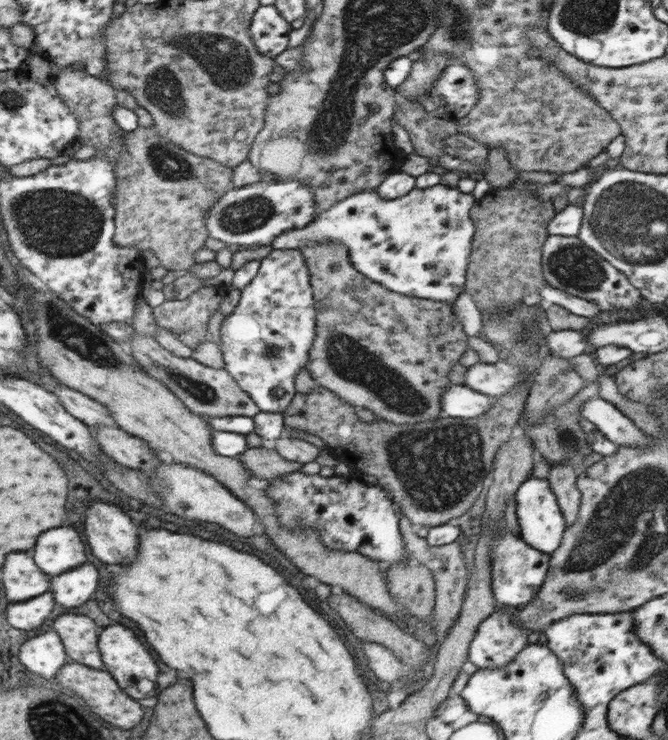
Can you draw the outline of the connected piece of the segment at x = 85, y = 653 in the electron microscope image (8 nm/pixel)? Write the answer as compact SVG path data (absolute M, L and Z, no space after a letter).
M70 614L55 620L53 630L62 635L66 643L66 649L70 656L70 662L82 663L95 669L106 671L105 654L100 649L101 636L108 626L100 620L94 620L90 616Z

